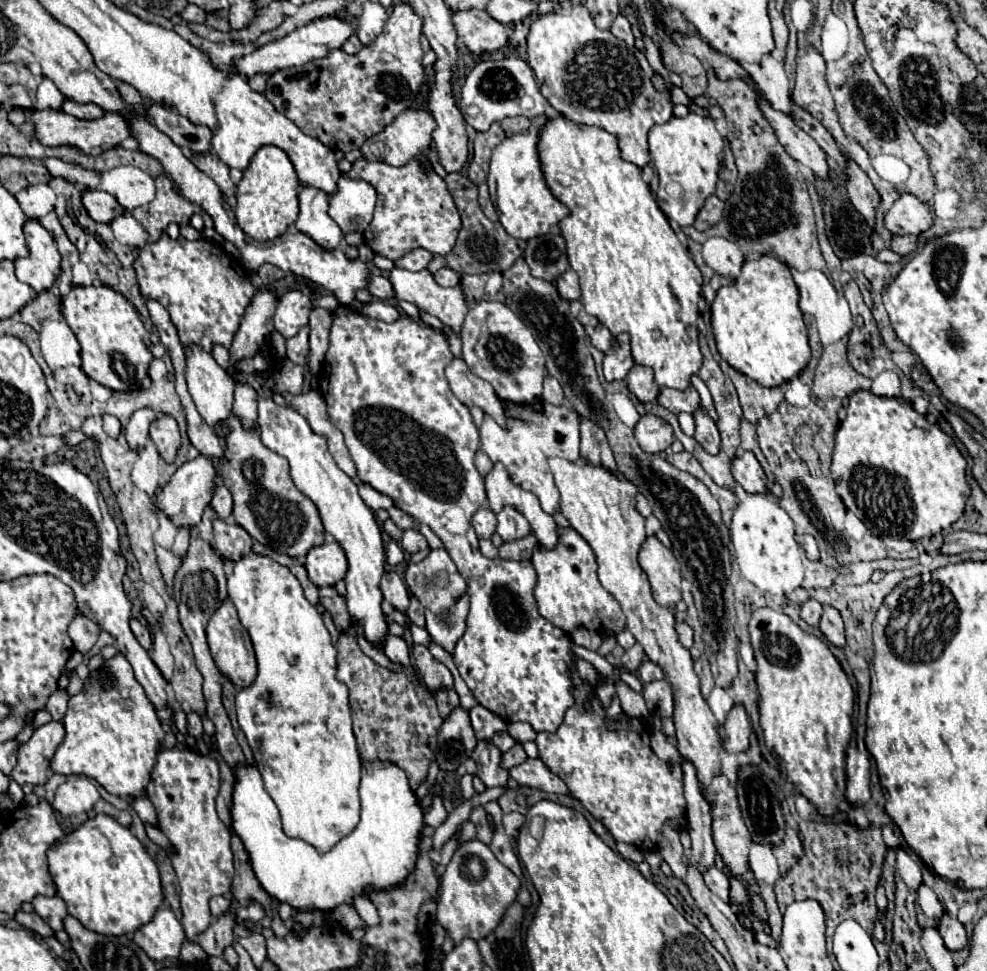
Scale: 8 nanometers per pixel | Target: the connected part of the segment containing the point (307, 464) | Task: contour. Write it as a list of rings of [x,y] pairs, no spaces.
[[[262,393],[258,405],[258,423],[262,429],[262,443],[284,455],[290,461],[290,473],[300,491],[308,495],[322,517],[324,529],[340,543],[348,559],[346,571],[346,605],[354,619],[354,625],[366,635],[368,641],[382,647],[382,637],[386,633],[384,613],[380,609],[382,593],[380,593],[380,577],[384,573],[384,545],[382,545],[382,531],[376,523],[372,509],[362,501],[356,483],[334,463],[332,455],[328,453],[328,439],[320,433],[314,433],[310,423],[294,409],[276,405],[272,395]]]

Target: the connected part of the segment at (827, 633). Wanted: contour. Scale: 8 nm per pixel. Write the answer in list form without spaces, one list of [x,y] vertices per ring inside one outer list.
[[[824,605],[822,617],[820,617],[820,631],[824,633],[824,637],[834,643],[834,645],[844,645],[844,623],[840,613],[832,607],[832,605]]]

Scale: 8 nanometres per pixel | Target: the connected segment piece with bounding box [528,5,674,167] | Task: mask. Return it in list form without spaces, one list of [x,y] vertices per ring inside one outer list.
[[[574,5],[572,11],[566,13],[566,15],[564,15],[564,13],[552,11],[552,13],[542,15],[542,17],[538,17],[538,19],[532,21],[530,31],[528,31],[528,65],[530,65],[532,71],[534,71],[536,77],[538,77],[540,85],[542,85],[542,87],[540,87],[542,95],[544,95],[558,113],[570,117],[570,119],[576,121],[576,123],[584,123],[584,125],[600,125],[600,127],[604,127],[606,131],[618,135],[618,145],[620,145],[622,157],[624,157],[626,161],[630,161],[630,163],[634,163],[634,165],[638,165],[638,167],[644,167],[644,165],[650,163],[650,155],[648,155],[648,131],[650,131],[654,125],[660,125],[660,123],[666,123],[668,119],[672,119],[672,115],[674,115],[674,113],[672,113],[674,103],[670,101],[670,91],[660,91],[660,89],[652,83],[654,69],[648,65],[648,61],[646,61],[646,57],[644,57],[644,53],[642,53],[640,49],[636,49],[634,45],[628,45],[628,43],[616,39],[610,31],[598,29],[598,27],[594,25],[594,21],[592,21],[588,9],[586,9],[584,5]]]

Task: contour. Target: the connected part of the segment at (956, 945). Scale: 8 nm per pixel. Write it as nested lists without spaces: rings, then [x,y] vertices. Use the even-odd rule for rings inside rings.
[[[944,913],[938,921],[938,931],[944,939],[944,945],[950,949],[950,951],[958,951],[962,949],[966,943],[968,943],[968,937],[966,937],[966,929],[964,925],[956,919],[956,917],[950,917],[948,913]]]

